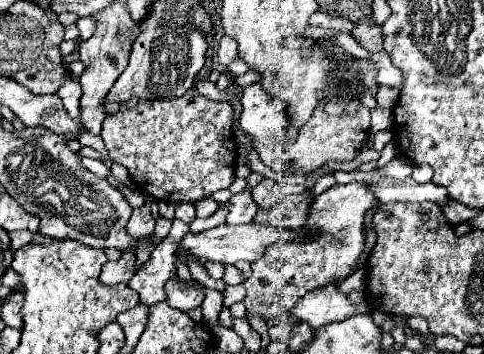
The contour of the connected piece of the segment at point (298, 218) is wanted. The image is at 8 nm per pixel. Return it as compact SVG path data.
M301 193L301 195L293 195L293 197L285 197L285 203L281 206L276 205L269 211L258 211L253 219L253 223L267 223L273 227L301 227L305 223L305 215L311 209L311 201L313 195L309 193Z

